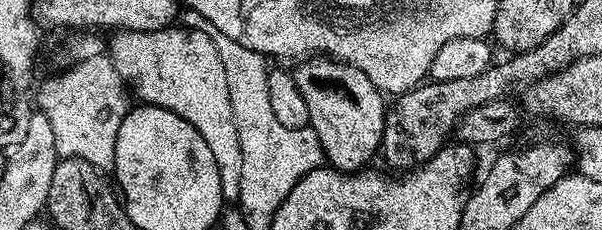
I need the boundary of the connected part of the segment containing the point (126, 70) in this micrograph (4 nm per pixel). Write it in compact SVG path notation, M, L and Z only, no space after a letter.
M178 29L118 30L110 42L108 56L127 87L135 95L138 93L145 105L176 112L176 116L188 120L188 124L208 140L208 148L212 148L212 156L216 156L220 168L222 197L234 204L240 196L242 153L224 64L220 64L220 52L216 52L216 44L209 33Z

